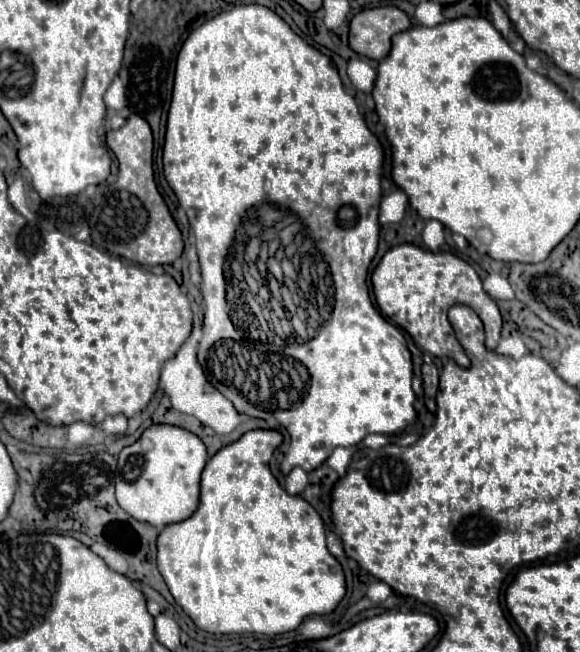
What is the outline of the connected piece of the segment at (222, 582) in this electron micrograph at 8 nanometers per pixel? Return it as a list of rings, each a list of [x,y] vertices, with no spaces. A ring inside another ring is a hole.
[[[251,430],[251,432],[245,432],[237,442],[221,448],[213,458],[209,458],[209,462],[207,462],[207,466],[201,474],[201,504],[199,504],[197,512],[191,518],[183,520],[183,522],[165,526],[165,530],[159,534],[159,540],[157,540],[157,566],[159,566],[159,572],[165,580],[165,584],[169,586],[175,602],[195,622],[195,626],[205,630],[205,632],[211,632],[211,634],[245,634],[245,632],[249,632],[249,634],[269,634],[269,636],[291,632],[309,616],[323,616],[323,614],[333,612],[337,608],[337,604],[343,600],[345,592],[347,592],[347,584],[343,570],[341,570],[341,564],[327,550],[325,526],[323,526],[321,516],[303,498],[289,496],[279,486],[279,482],[275,480],[275,476],[271,474],[271,470],[267,466],[275,446],[279,446],[281,442],[283,442],[283,436],[275,430]]]

